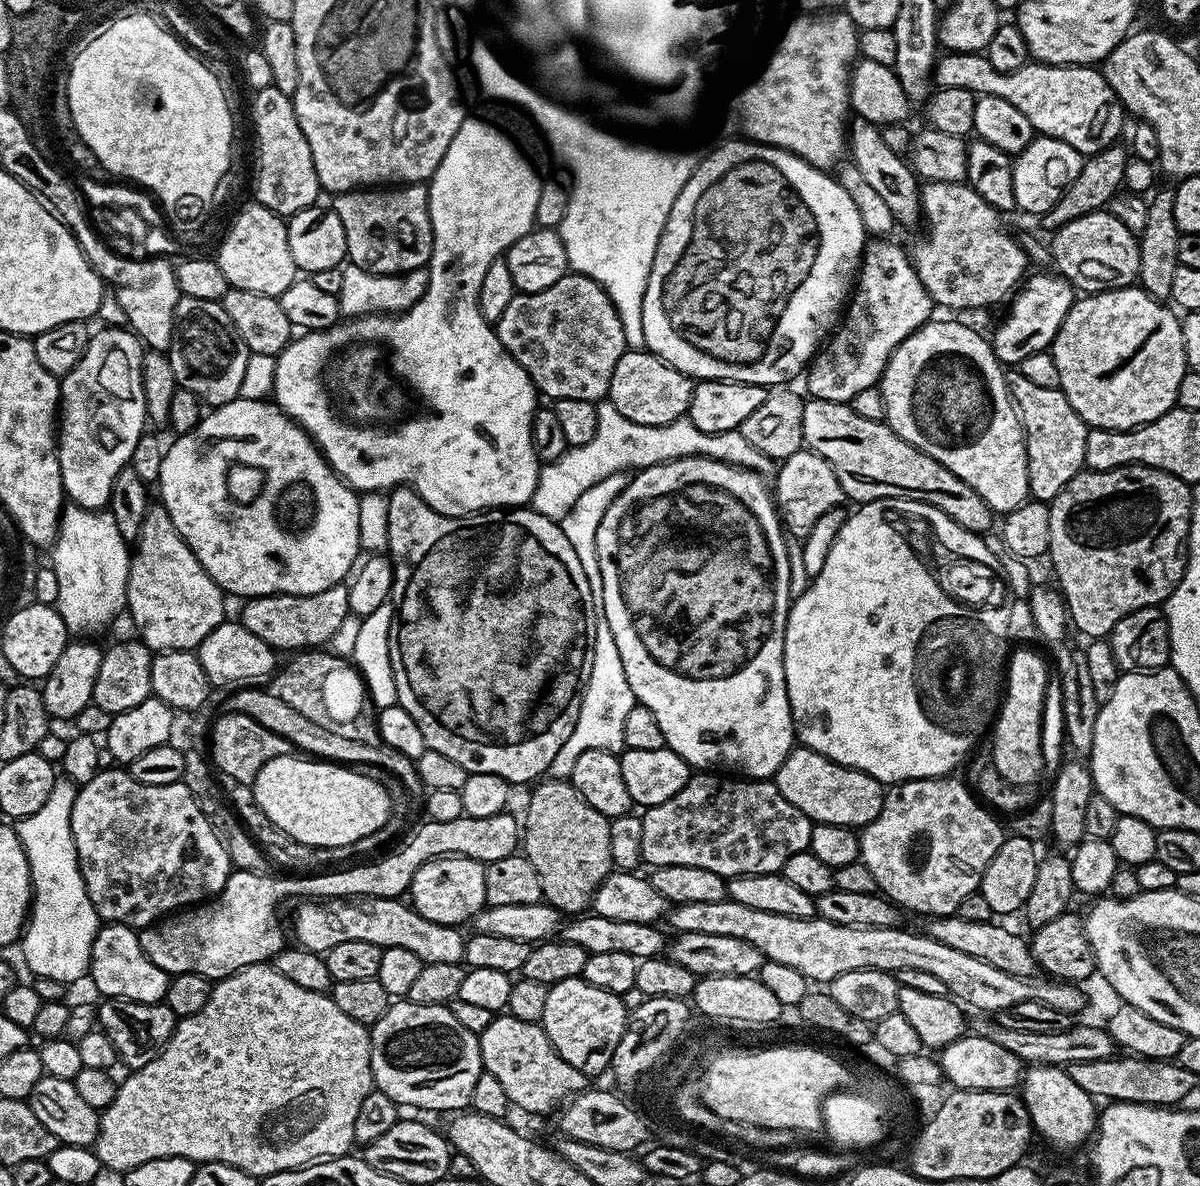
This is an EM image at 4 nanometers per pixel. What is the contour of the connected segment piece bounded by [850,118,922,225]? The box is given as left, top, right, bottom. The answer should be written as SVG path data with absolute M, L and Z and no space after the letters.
M859 118L851 121L850 160L860 171L862 178L866 178L866 183L886 201L886 206L890 206L890 210L896 215L896 219L901 225L916 223L919 225L921 223L921 181L913 172L911 163L905 157L890 150L879 127Z

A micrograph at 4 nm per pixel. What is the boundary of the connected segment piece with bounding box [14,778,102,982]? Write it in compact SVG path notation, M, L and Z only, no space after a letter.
M67 778L57 779L54 790L50 790L50 798L46 798L46 806L34 814L25 816L23 820L15 821L16 836L28 859L28 870L34 893L34 903L30 908L30 919L22 933L24 944L24 960L28 968L36 976L45 976L71 982L71 980L85 979L92 963L92 954L98 933L102 928L102 921L96 915L94 906L88 897L84 879L80 873L80 859L76 856L76 843L72 837L70 814L74 806L74 798L78 791L77 785Z

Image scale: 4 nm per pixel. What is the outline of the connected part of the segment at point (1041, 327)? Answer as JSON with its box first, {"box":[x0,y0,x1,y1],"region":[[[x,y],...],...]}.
{"box":[990,274,1078,366],"region":[[[1059,274],[1051,275],[1029,275],[1019,291],[1011,297],[1004,321],[997,326],[996,333],[990,336],[992,352],[1001,365],[1018,366],[1022,358],[1028,357],[1029,354],[1051,349],[1053,338],[1058,334],[1066,314],[1070,314],[1073,304],[1078,299],[1077,289],[1072,287],[1068,279]]]}

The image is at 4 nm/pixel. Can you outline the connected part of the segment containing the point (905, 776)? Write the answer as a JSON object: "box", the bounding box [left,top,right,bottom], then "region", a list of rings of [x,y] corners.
{"box":[784,498,994,786],"region":[[[886,498],[885,500],[870,500],[859,505],[856,513],[849,515],[845,519],[842,530],[834,538],[834,546],[830,546],[830,554],[826,554],[826,566],[817,576],[811,577],[806,591],[791,601],[788,609],[788,621],[784,631],[784,677],[786,678],[786,690],[788,691],[788,701],[792,711],[792,727],[794,736],[803,747],[814,750],[826,758],[830,758],[835,764],[841,764],[847,768],[853,768],[859,772],[870,774],[874,779],[880,781],[885,786],[901,784],[903,780],[934,780],[947,777],[967,756],[973,751],[968,744],[968,740],[959,740],[956,736],[948,736],[945,732],[940,732],[920,716],[920,708],[916,708],[916,696],[912,696],[912,683],[910,683],[910,673],[912,672],[912,644],[916,644],[916,636],[920,636],[920,628],[926,626],[924,620],[924,568],[912,560],[912,552],[908,552],[909,541],[894,525],[888,521],[888,515],[909,516],[912,522],[918,522],[922,518],[932,520],[936,524],[936,532],[956,548],[956,552],[964,552],[964,556],[976,556],[976,560],[984,560],[984,564],[992,564],[994,554],[990,554],[982,539],[977,533],[966,530],[958,526],[942,510],[938,510],[929,504],[923,504],[917,500],[903,500],[902,498]]]}

